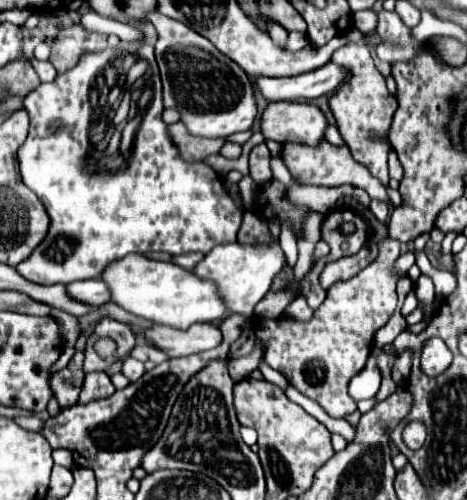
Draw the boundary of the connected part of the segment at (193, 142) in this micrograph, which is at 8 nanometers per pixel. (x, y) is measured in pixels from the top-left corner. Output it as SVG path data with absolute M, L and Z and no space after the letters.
M182 121L170 125L170 135L174 143L180 149L182 159L186 161L204 161L210 155L220 153L224 139L208 139L208 137L194 137L190 131L186 131L186 125Z

